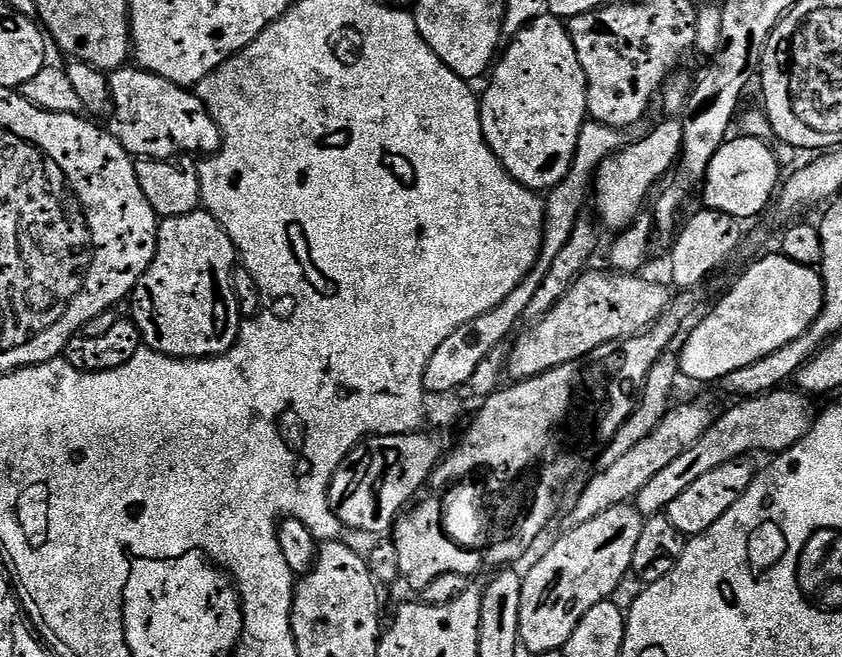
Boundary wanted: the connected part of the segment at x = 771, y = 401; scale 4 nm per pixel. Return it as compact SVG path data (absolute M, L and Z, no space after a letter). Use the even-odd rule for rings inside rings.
M777 390L762 396L741 399L739 402L733 403L736 405L729 412L724 412L721 416L719 413L697 444L690 446L690 450L686 450L686 454L678 454L678 458L674 458L674 462L670 462L670 466L665 466L661 472L654 474L654 478L650 478L650 482L646 482L646 486L642 486L642 490L636 495L634 501L634 507L640 511L641 516L647 518L667 513L670 502L674 502L674 498L678 498L678 494L682 494L682 490L686 490L697 478L702 478L702 474L710 474L710 470L714 470L726 462L739 460L752 454L748 452L779 454L796 445L812 427L814 411L812 412L811 406L808 405L810 400L807 395L796 390L784 391L788 390Z

